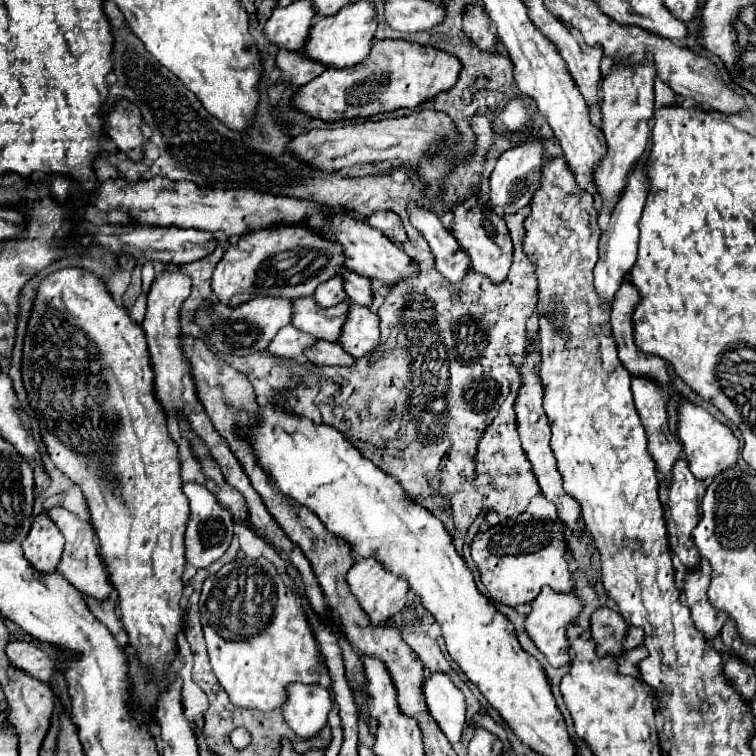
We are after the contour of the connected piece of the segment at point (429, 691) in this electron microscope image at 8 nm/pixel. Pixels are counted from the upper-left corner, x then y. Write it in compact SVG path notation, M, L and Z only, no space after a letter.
M435 673L425 679L423 695L429 707L429 713L439 723L441 731L447 735L451 743L461 741L461 731L465 727L465 697L451 683L445 673Z

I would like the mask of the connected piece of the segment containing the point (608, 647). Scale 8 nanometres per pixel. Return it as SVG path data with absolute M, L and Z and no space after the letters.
M601 607L591 617L591 635L597 645L599 657L605 657L605 655L619 657L623 653L627 623L617 611Z

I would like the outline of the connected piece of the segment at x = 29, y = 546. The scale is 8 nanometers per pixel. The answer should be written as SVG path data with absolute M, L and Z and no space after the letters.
M39 513L23 541L23 553L31 567L39 573L53 573L61 559L63 543L63 535L57 525L51 523L45 513Z

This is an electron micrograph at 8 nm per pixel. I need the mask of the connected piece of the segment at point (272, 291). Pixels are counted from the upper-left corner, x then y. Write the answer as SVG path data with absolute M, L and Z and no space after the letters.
M273 225L251 231L243 235L237 245L227 247L223 259L213 271L213 291L223 305L239 305L251 297L299 299L311 297L313 293L313 299L319 307L333 307L347 299L343 279L339 277L343 261L343 249L329 239L323 239L319 233L311 233L305 227Z

